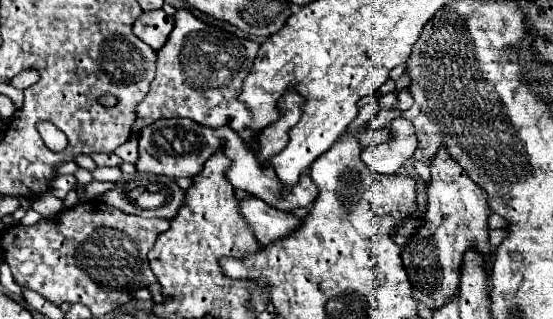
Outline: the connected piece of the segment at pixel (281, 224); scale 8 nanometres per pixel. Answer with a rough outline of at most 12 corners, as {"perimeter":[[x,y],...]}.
{"perimeter":[[262,199],[242,201],[240,211],[260,245],[296,229],[294,215]]}

